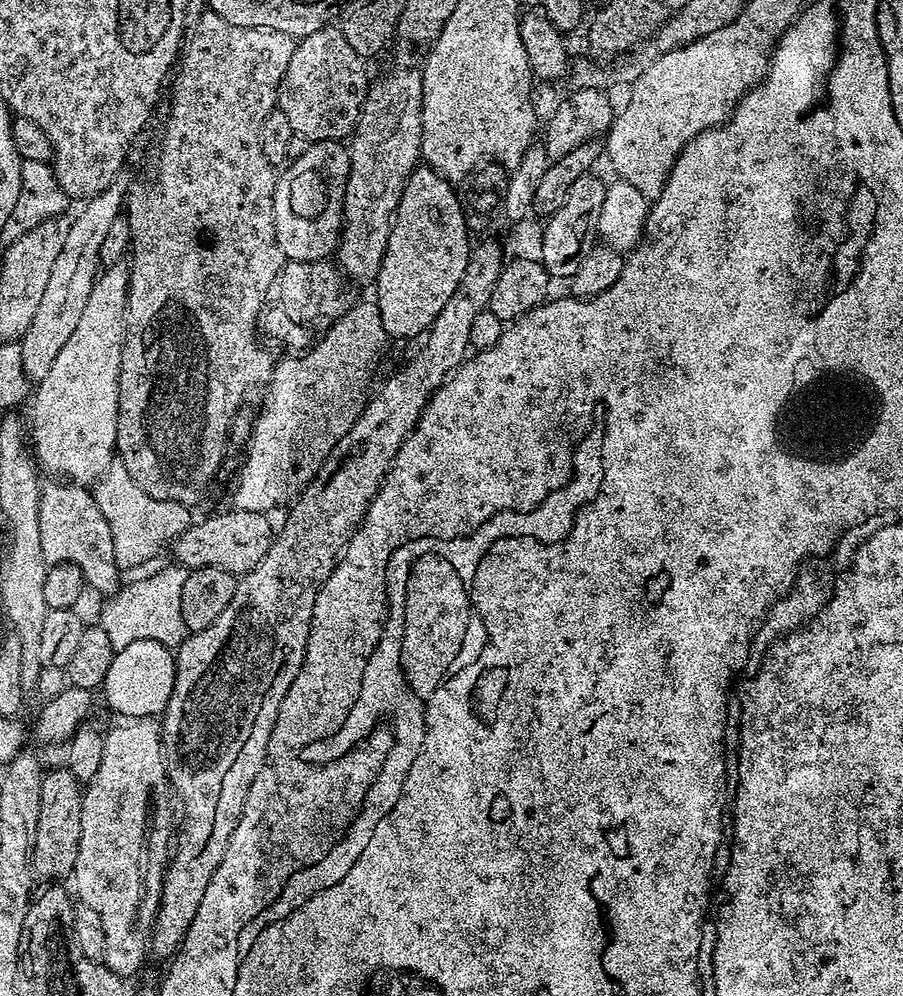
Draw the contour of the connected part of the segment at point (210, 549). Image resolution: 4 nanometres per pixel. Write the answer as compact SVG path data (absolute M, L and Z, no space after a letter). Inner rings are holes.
M232 508L228 512L220 512L217 516L208 516L205 520L197 519L170 545L171 558L177 565L189 570L194 568L217 568L226 570L237 578L245 572L254 570L258 562L270 550L274 535L274 524L263 512L251 512L241 508Z

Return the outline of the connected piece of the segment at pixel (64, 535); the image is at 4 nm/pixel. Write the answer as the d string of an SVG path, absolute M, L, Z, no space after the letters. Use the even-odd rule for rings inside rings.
M73 482L45 483L38 502L38 534L42 558L53 564L73 564L82 570L85 585L96 592L112 594L122 580L122 569L114 558L114 538L110 538L110 522L98 510L95 495L87 487Z

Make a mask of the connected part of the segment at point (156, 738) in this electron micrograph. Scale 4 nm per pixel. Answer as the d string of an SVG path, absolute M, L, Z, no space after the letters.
M140 718L135 722L124 722L121 728L107 729L104 745L102 746L102 763L98 765L98 774L94 774L92 779L87 781L82 792L82 838L78 842L78 858L76 859L76 870L74 881L76 880L76 892L79 903L90 906L102 918L102 931L106 934L106 950L104 951L103 963L115 976L129 978L144 962L149 955L148 943L152 937L152 923L156 921L156 915L160 909L160 895L162 894L162 882L164 881L164 871L168 869L170 853L174 847L174 816L168 813L166 805L160 801L160 795L166 792L166 761L164 759L164 748L160 744L160 725L155 719Z

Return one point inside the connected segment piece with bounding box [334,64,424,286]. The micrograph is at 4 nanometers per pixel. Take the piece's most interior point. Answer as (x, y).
(385, 149)

